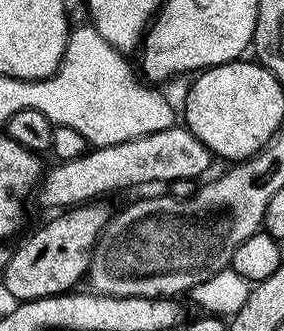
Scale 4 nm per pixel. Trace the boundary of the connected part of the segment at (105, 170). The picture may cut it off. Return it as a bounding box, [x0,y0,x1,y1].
[36,127,212,211]

